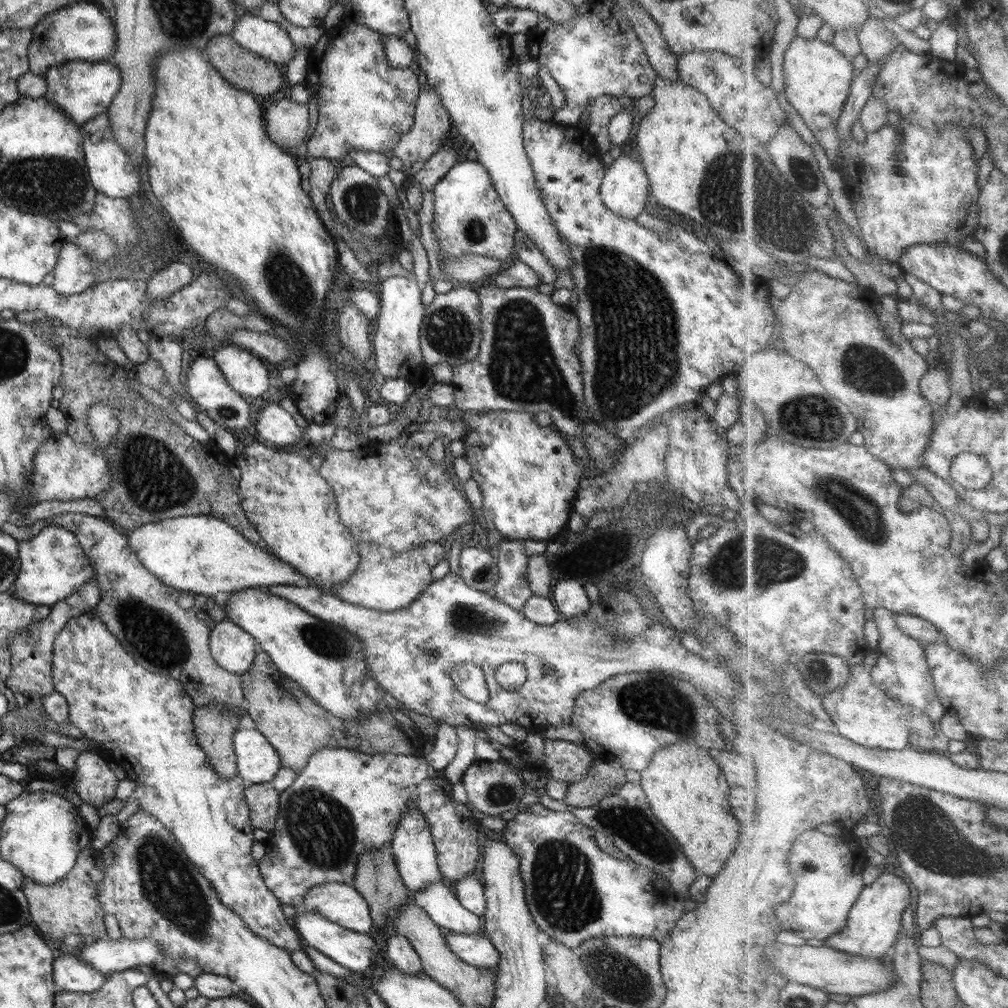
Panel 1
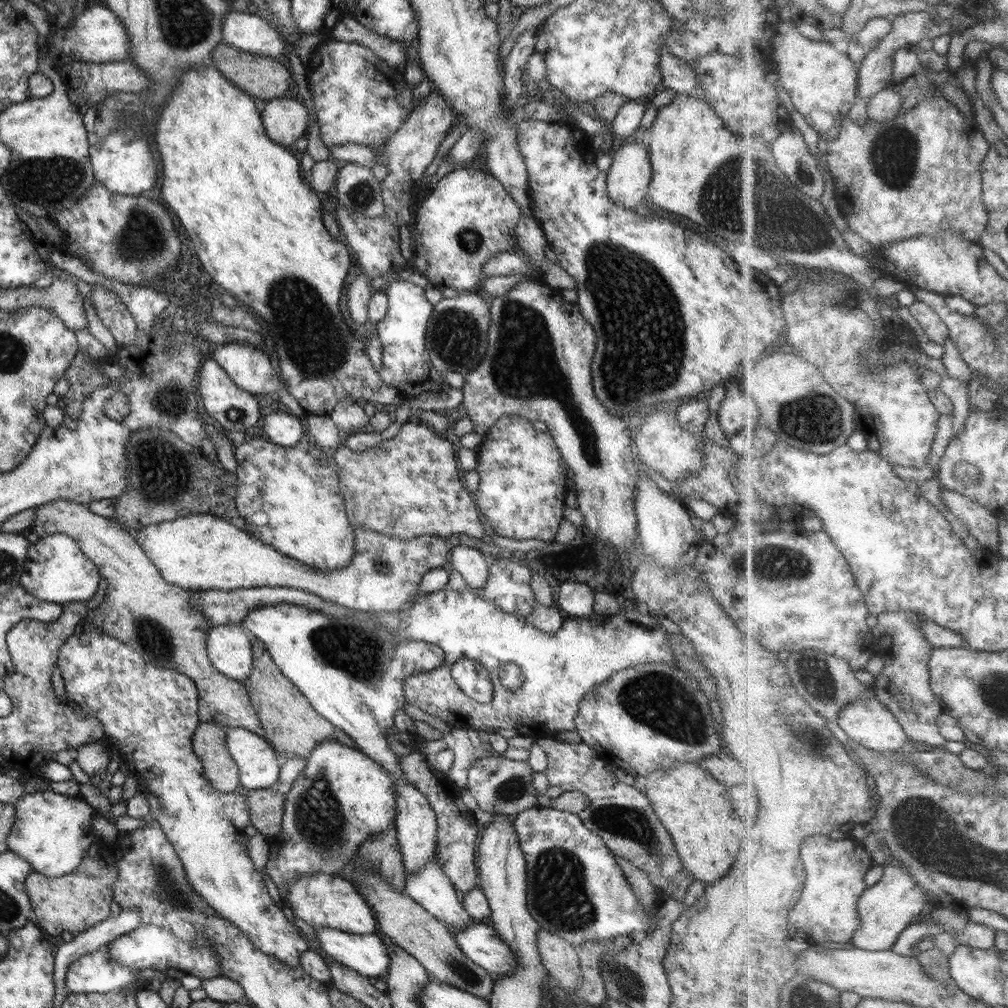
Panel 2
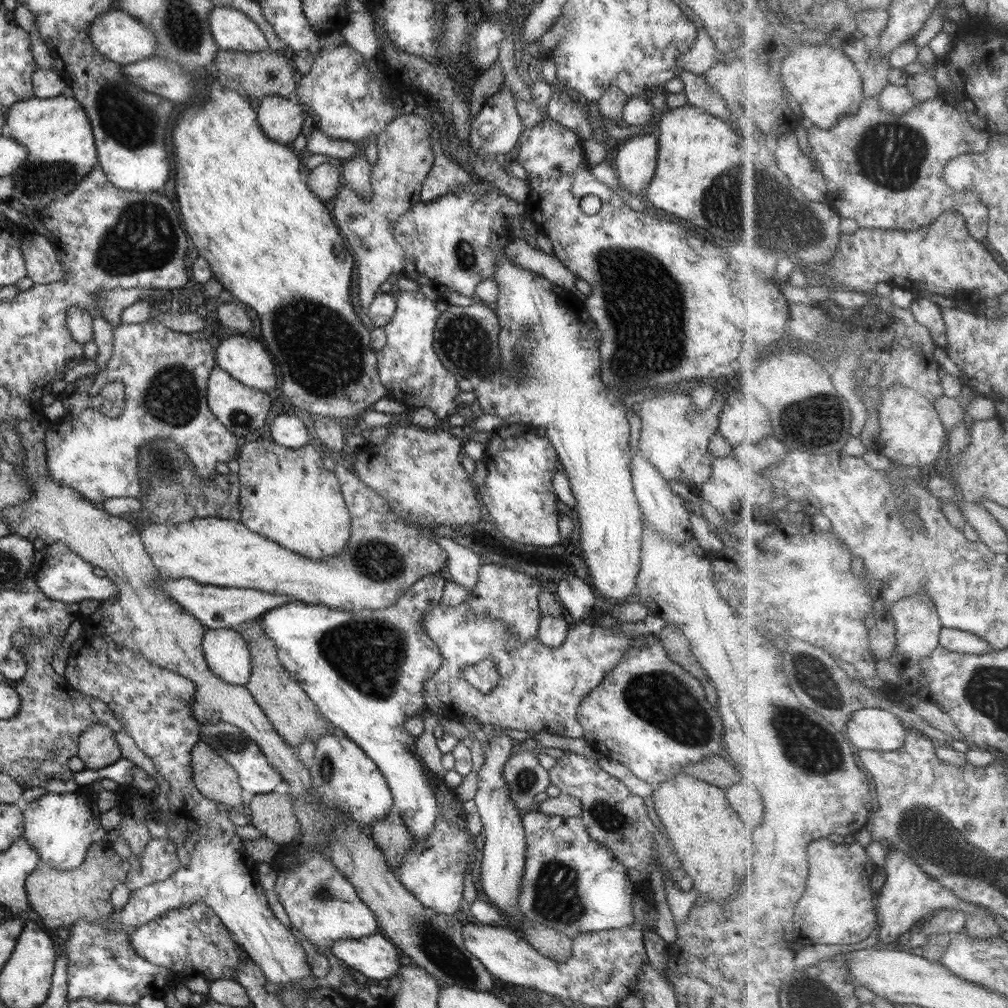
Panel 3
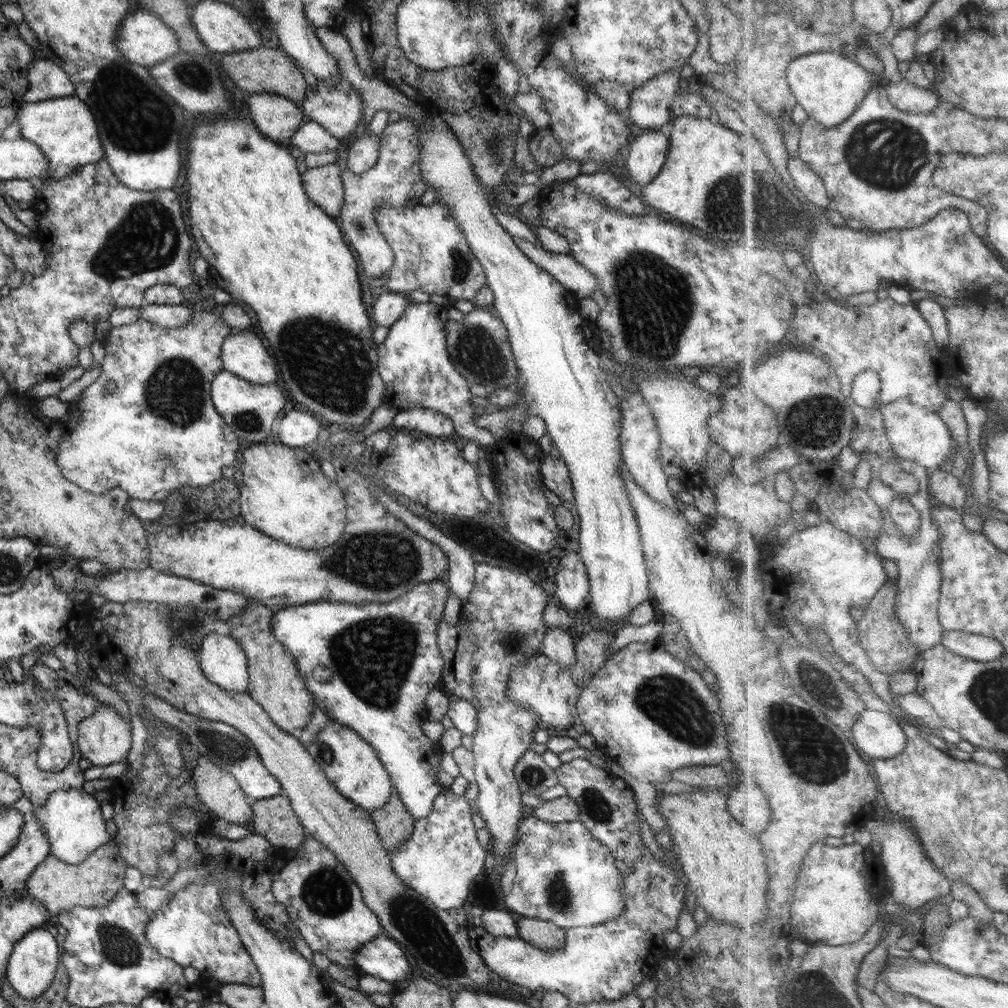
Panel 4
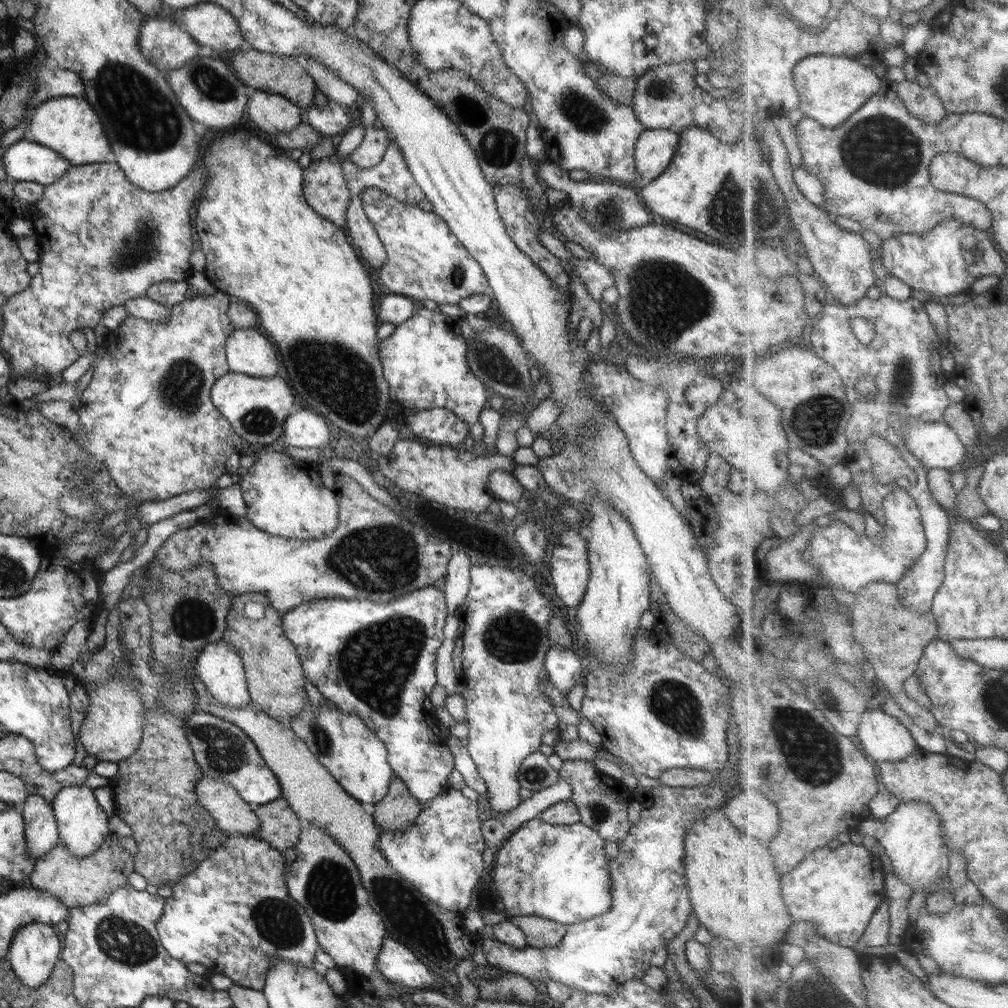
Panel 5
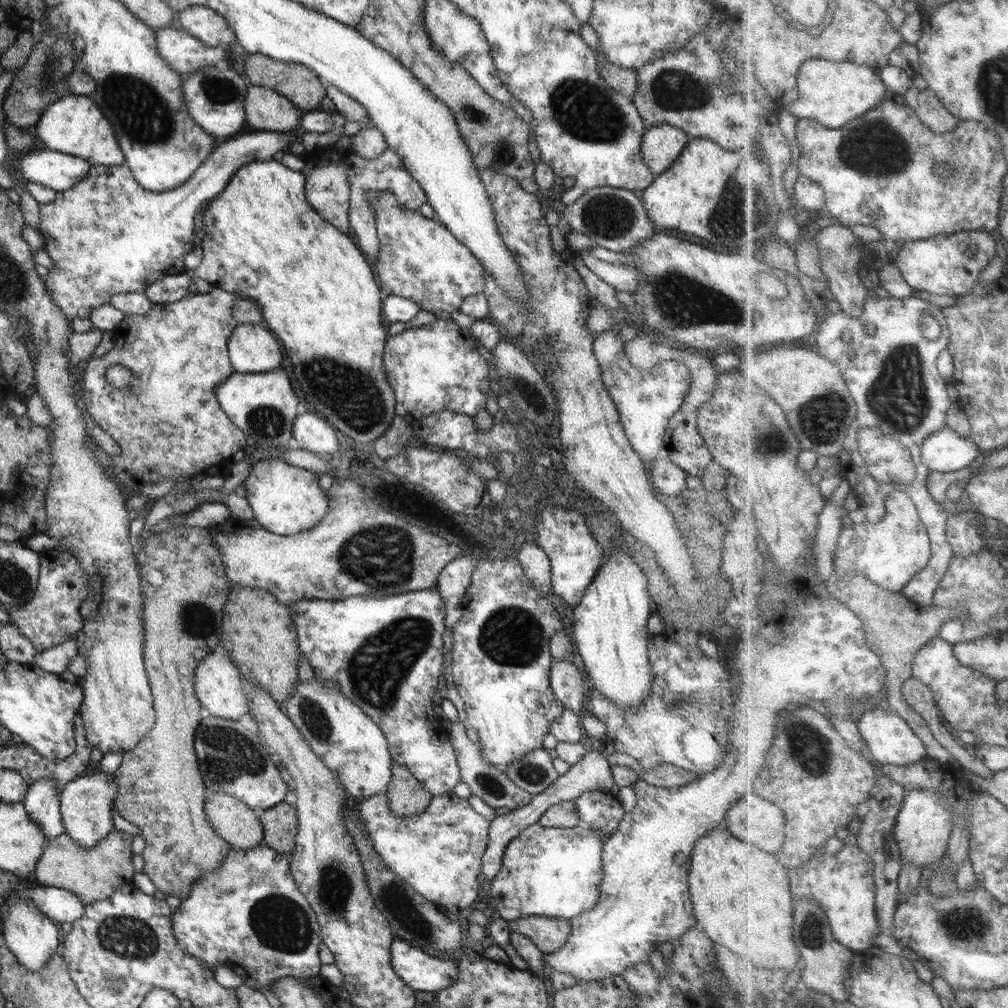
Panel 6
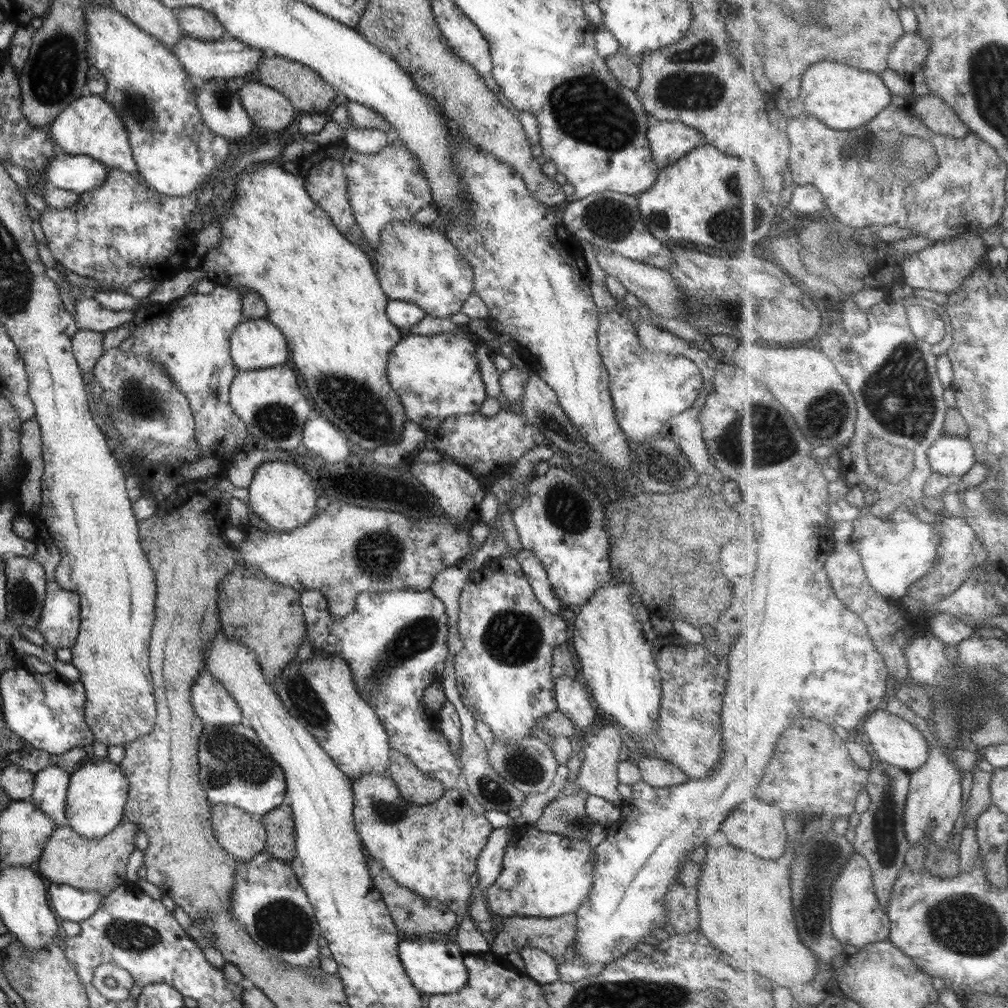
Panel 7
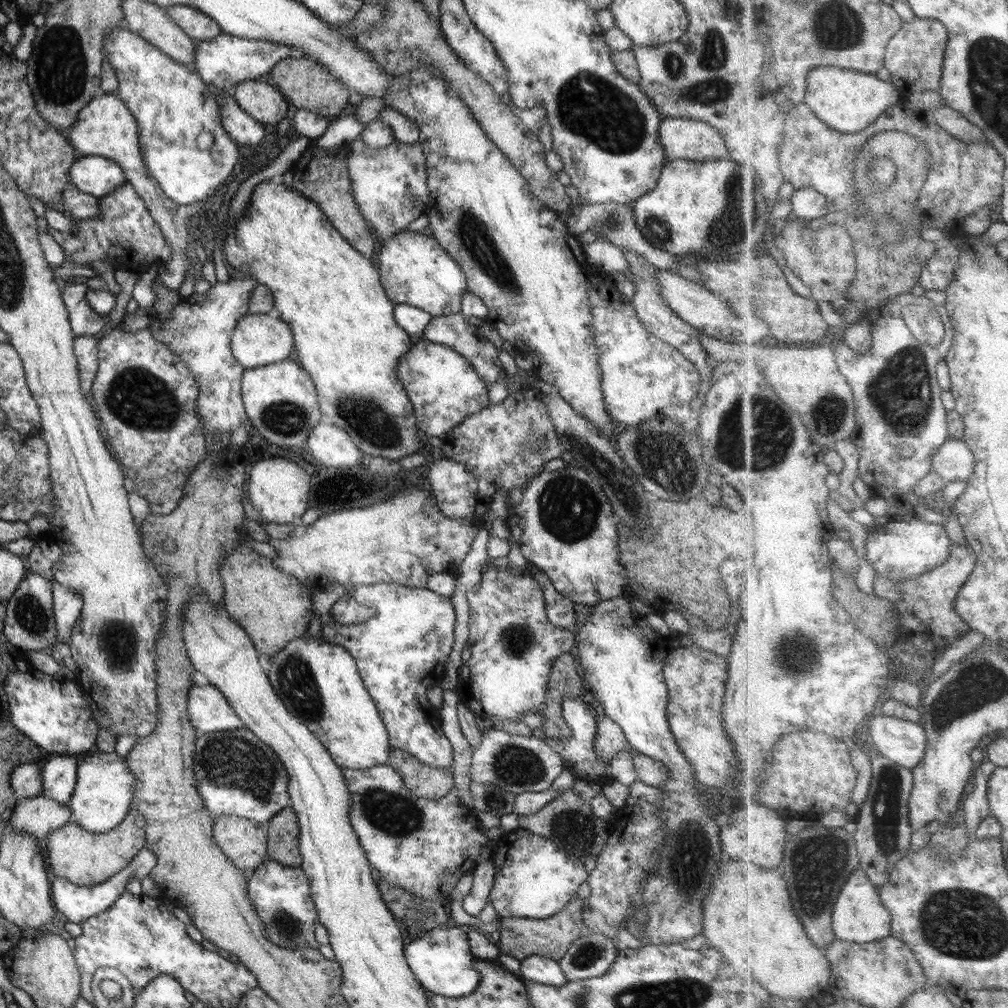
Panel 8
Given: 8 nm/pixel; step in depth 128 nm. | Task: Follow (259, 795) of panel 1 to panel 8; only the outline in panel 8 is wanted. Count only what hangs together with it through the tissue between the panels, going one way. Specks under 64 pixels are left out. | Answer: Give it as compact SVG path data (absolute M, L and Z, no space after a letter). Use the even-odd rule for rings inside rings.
M284 808L276 817L270 818L268 824L269 858L291 867L298 867L302 862L299 851L300 829L294 810Z

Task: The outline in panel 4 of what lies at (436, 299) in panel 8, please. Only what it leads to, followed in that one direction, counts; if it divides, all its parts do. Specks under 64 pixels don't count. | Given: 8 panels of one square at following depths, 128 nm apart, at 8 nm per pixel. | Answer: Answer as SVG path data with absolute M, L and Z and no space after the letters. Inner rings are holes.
M442 201L430 206L379 206L375 210L375 221L395 254L385 285L387 291L409 297L410 292L420 290L430 296L447 297L452 302L472 302L478 290L486 286L487 279L480 262L473 255L459 222Z

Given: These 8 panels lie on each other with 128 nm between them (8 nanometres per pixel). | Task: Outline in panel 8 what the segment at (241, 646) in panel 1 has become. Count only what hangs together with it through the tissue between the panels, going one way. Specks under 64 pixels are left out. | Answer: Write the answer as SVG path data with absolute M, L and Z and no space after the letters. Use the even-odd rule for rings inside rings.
M210 683L204 686L195 684L189 690L187 709L198 734L239 729L245 725L220 689Z

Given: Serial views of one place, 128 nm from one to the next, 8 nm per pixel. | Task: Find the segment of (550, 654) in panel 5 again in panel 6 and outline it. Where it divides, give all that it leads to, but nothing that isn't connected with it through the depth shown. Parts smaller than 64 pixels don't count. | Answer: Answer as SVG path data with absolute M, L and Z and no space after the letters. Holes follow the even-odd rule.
M553 659L549 676L554 696L565 708L580 714L584 706L584 675L576 665L566 659Z

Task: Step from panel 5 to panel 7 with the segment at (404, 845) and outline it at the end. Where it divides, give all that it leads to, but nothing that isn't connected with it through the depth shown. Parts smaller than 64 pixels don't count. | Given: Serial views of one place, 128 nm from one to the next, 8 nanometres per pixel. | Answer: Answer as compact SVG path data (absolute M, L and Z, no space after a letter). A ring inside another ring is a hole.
M387 772L384 774L368 774L362 776L358 779L352 781L353 788L353 822L358 831L359 837L361 838L363 845L365 846L366 853L374 858L377 858L388 872L392 875L392 879L404 888L408 888L411 892L416 893L418 896L421 896L425 899L435 899L442 907L447 908L452 902L460 902L462 900L462 912L469 910L469 903L471 902L471 897L475 894L474 889L471 886L470 876L477 872L477 858L480 856L482 849L487 845L487 840L489 839L490 833L492 832L492 825L488 820L480 814L476 814L470 806L468 806L466 800L461 796L456 798L456 794L450 790L450 798L446 796L440 797L438 800L435 800L433 804L423 805L423 806L414 806L409 802L401 799L398 787L394 780L390 779Z

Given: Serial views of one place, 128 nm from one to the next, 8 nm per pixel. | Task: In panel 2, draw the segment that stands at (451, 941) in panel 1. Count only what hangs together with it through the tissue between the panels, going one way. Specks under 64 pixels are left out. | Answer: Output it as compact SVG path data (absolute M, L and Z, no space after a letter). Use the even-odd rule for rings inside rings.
M487 921L474 922L466 929L455 930L456 944L478 966L489 973L506 976L517 969L517 958L489 926Z

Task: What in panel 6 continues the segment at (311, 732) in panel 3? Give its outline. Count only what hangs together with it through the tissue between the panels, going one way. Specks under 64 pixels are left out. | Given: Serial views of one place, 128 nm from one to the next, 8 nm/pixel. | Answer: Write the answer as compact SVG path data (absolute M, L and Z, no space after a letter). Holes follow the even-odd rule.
M261 588L235 589L223 608L223 633L220 634L220 644L228 652L241 676L246 677L247 682L265 688L282 708L287 696L299 684L297 661L302 656L289 608Z

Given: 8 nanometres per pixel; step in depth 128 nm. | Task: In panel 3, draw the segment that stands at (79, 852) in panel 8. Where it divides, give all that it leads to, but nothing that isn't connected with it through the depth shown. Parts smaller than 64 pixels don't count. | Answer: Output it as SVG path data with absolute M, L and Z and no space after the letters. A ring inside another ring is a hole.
M107 838L92 843L87 851L84 862L74 870L54 870L40 861L25 881L29 905L40 915L45 928L68 929L75 922L94 922L115 911L110 894L115 888L123 886L128 869Z

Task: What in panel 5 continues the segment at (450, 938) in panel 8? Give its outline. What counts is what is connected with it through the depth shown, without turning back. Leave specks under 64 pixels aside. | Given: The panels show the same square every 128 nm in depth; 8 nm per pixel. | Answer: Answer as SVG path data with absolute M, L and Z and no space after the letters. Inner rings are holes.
M386 937L375 960L378 972L407 989L432 989L434 973L407 946Z

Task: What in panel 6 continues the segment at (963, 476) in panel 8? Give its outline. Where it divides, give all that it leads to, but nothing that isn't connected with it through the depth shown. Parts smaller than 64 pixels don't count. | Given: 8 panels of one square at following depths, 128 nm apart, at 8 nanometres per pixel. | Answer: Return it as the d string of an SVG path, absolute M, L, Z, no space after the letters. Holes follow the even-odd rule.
M947 426L927 438L923 444L924 462L933 471L965 471L980 454L981 446Z

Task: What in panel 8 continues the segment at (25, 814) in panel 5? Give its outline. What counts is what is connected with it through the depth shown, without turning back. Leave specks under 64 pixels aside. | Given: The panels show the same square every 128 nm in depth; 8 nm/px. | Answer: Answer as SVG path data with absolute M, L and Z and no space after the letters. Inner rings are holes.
M49 755L42 762L41 795L66 805L73 795L78 778L79 757L72 755Z

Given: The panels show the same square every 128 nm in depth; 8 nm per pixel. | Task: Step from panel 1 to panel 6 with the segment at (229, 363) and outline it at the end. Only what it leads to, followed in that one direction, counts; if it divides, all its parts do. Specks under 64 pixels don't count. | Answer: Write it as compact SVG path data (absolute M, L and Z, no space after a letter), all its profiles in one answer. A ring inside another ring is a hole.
M239 324L227 347L234 373L270 372L284 358L283 346L264 324Z

